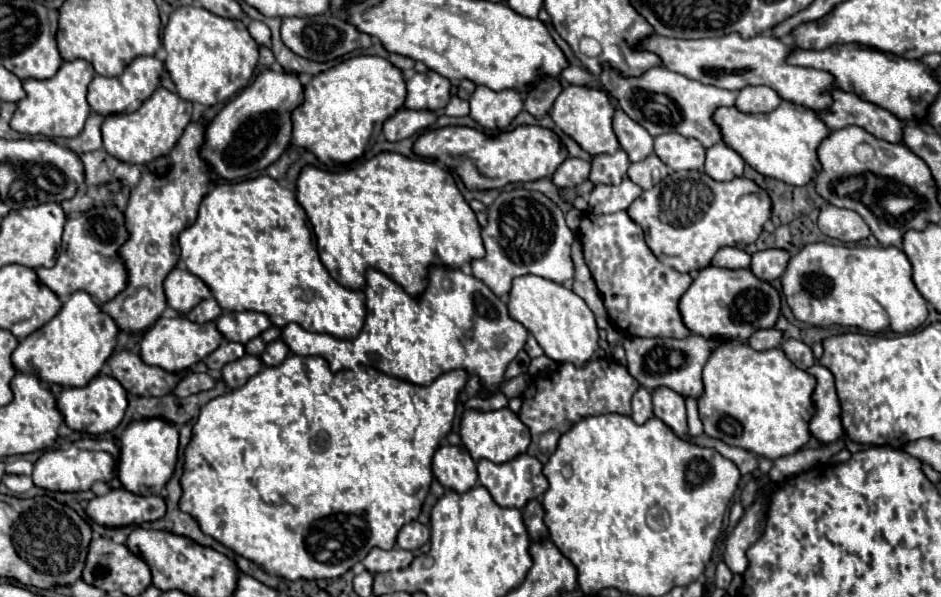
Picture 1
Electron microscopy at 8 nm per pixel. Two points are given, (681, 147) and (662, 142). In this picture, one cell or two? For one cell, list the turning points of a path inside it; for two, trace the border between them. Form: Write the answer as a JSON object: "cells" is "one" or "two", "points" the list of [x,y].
{"cells":"one","points":[[680,151],[670,140]]}

